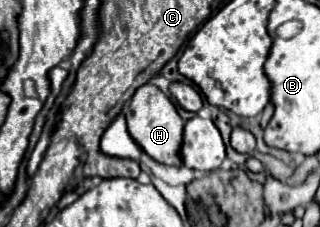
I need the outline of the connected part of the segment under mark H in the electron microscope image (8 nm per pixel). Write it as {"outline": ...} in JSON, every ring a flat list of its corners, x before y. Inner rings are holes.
{"outline":[[144,84,140,86,134,96,130,98,126,110,124,110,126,122,128,122,128,130,130,136,134,138,134,142,156,162,166,164,166,166,184,166,182,162,182,138,184,138,184,120,178,116,174,104,170,102,170,98,154,84]]}

